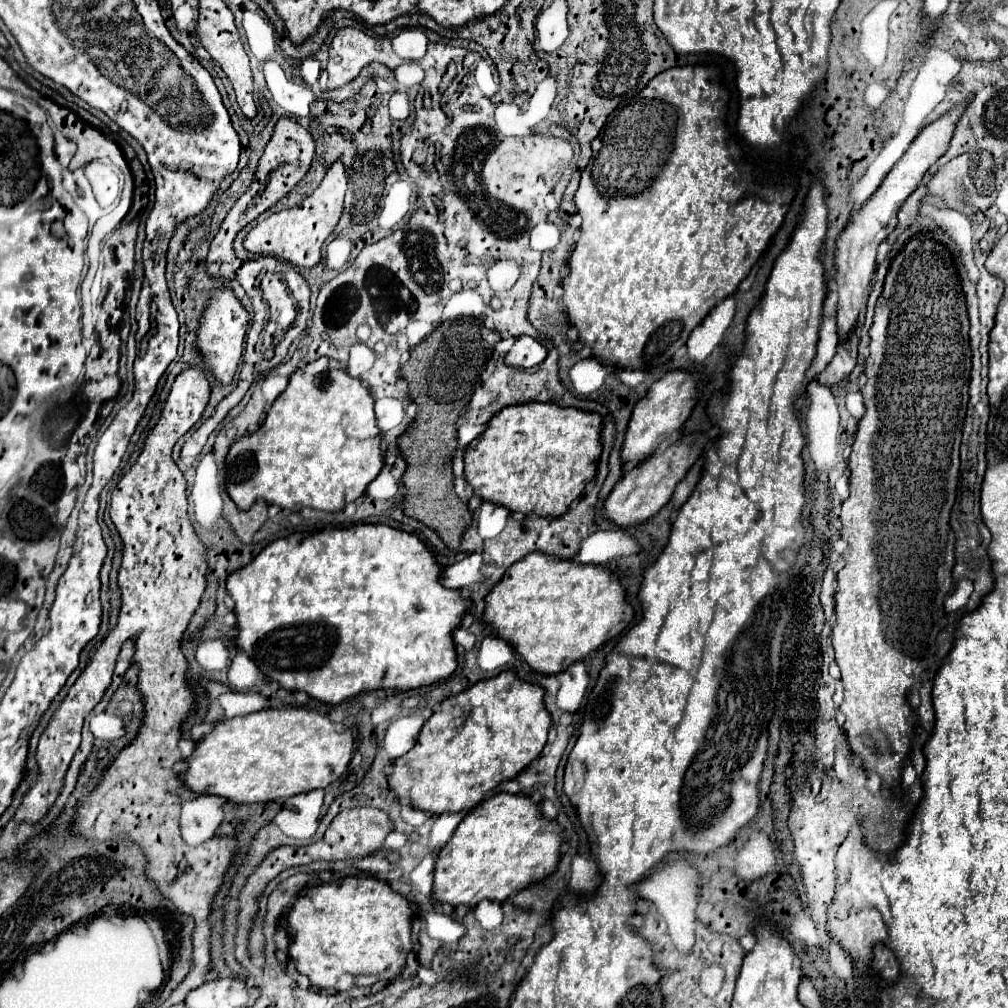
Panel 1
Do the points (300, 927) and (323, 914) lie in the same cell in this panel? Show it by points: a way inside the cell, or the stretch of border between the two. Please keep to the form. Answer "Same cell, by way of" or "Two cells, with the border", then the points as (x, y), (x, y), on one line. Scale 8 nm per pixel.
Same cell, by way of (311, 920)

